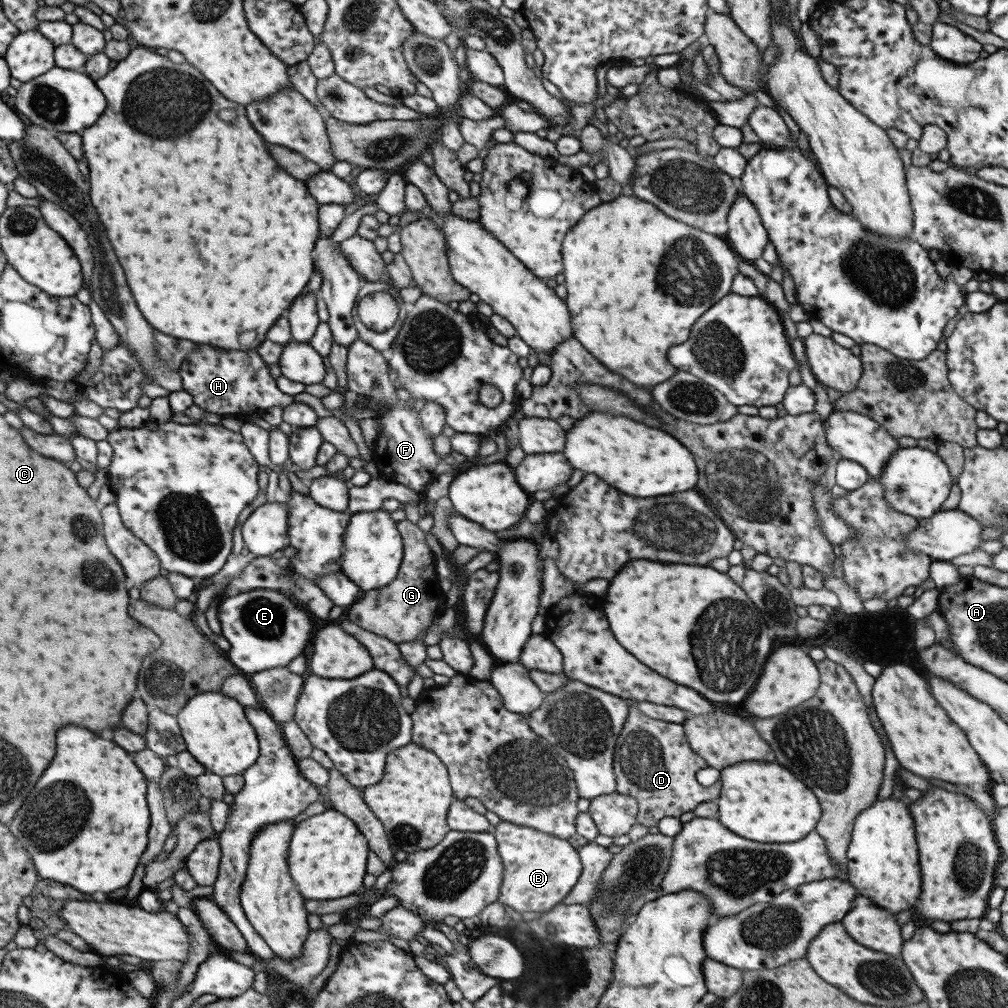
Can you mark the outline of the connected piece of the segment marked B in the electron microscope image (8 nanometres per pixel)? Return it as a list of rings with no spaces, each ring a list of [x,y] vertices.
[[[502,820],[492,827],[491,831],[497,840],[499,855],[502,856],[502,862],[506,866],[498,902],[512,906],[514,910],[520,910],[520,912],[550,910],[578,882],[583,865],[578,851],[567,840],[541,830]]]

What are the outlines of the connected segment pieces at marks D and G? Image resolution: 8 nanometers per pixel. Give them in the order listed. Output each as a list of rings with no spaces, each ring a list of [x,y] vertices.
[[[632,703],[613,752],[617,791],[638,801],[636,823],[647,827],[657,825],[664,816],[679,817],[701,802],[716,800],[722,784],[718,780],[708,788],[698,783],[696,772],[708,768],[708,763],[692,750],[682,725],[648,717]]]
[[[408,519],[397,522],[396,526],[403,538],[403,561],[397,577],[386,587],[363,591],[358,602],[345,609],[345,612],[349,622],[399,645],[402,642],[412,642],[417,638],[425,637],[434,620],[444,614],[448,605],[446,593],[441,589],[442,580],[438,579],[438,574],[436,574],[436,559],[430,553],[430,548],[426,543],[426,533]]]

